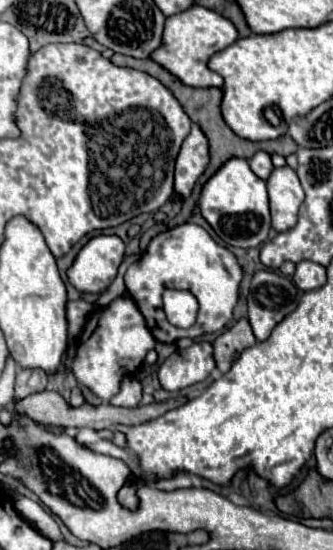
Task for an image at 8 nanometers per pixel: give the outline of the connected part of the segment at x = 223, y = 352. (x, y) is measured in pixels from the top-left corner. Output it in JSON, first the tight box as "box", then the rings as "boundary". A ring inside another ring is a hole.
{"box":[213,318,257,372],"boundary":[[[241,318],[235,326],[231,326],[229,330],[225,330],[221,336],[217,336],[217,340],[213,342],[213,350],[215,350],[215,364],[221,372],[227,372],[231,368],[233,358],[253,346],[257,340],[253,336],[251,324],[247,318]]]}

